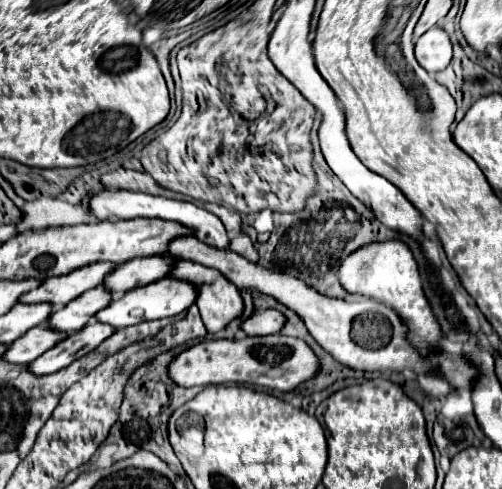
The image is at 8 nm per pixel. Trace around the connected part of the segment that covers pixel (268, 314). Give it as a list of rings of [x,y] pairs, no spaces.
[[[266,309],[254,313],[242,323],[242,329],[248,335],[266,335],[266,337],[244,337],[244,339],[216,339],[202,341],[186,351],[182,351],[170,363],[170,379],[180,387],[206,387],[206,385],[224,385],[240,383],[250,387],[268,387],[278,391],[296,389],[300,383],[314,379],[320,373],[318,355],[298,337],[282,335],[280,331],[286,325],[286,317],[276,309]]]

